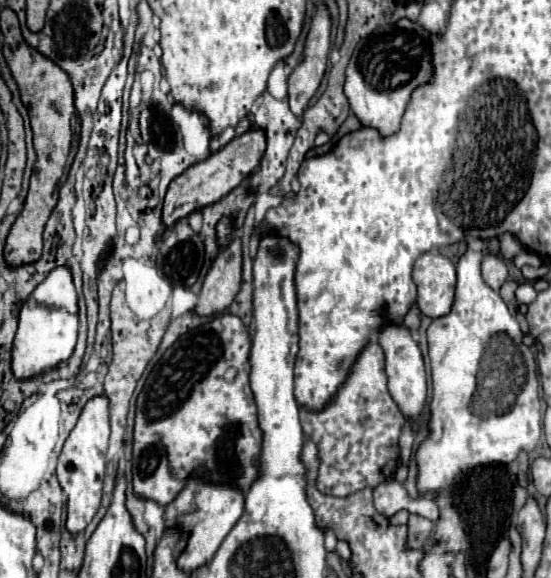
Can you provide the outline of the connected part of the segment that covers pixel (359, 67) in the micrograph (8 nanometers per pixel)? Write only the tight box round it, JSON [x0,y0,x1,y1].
[345,19,431,135]

